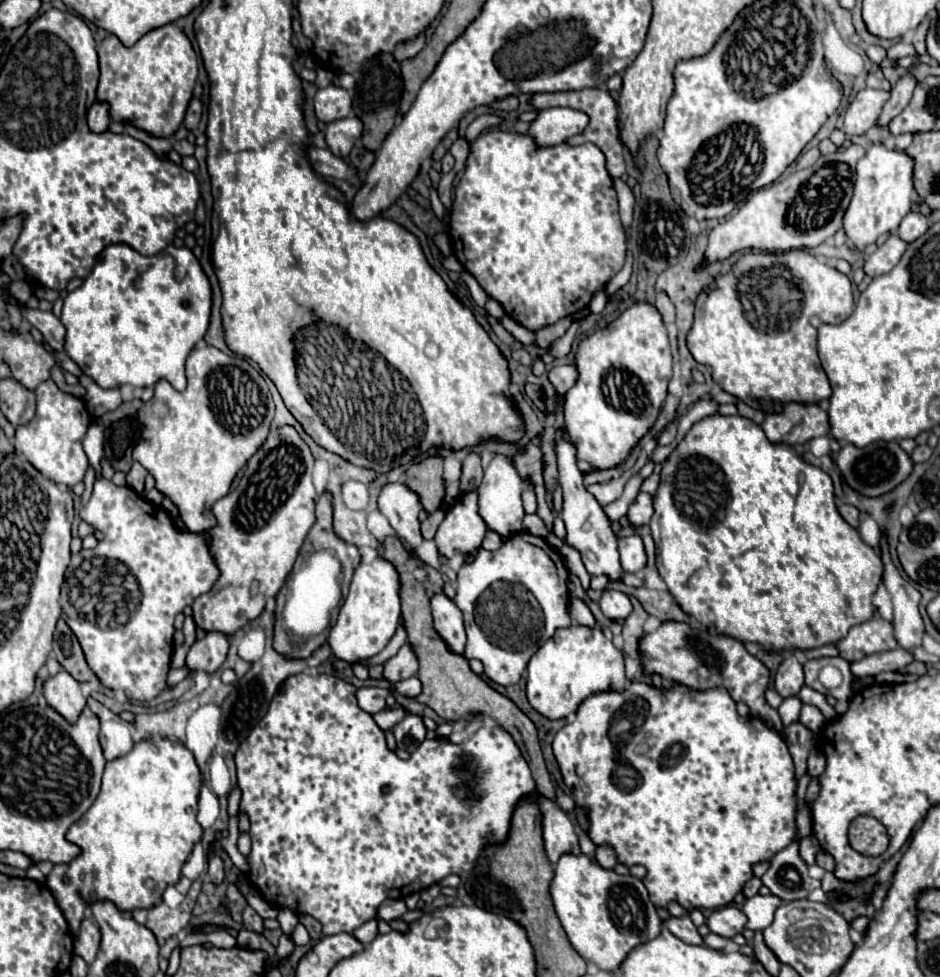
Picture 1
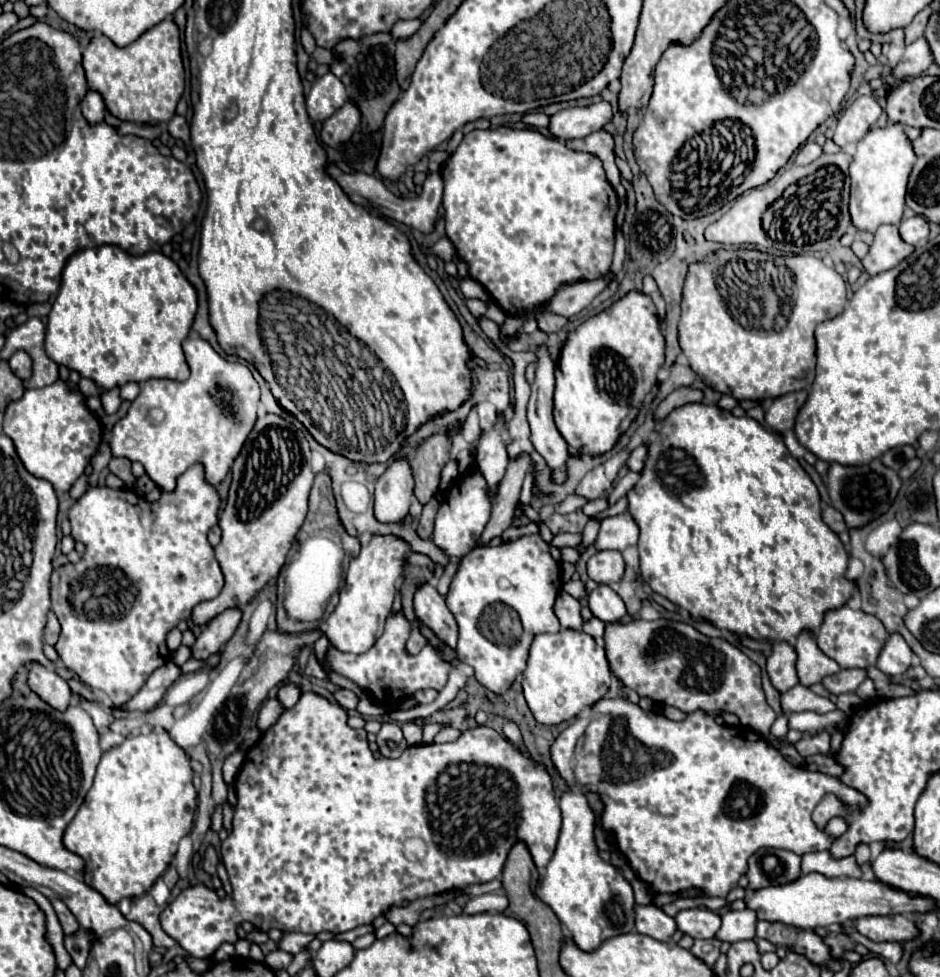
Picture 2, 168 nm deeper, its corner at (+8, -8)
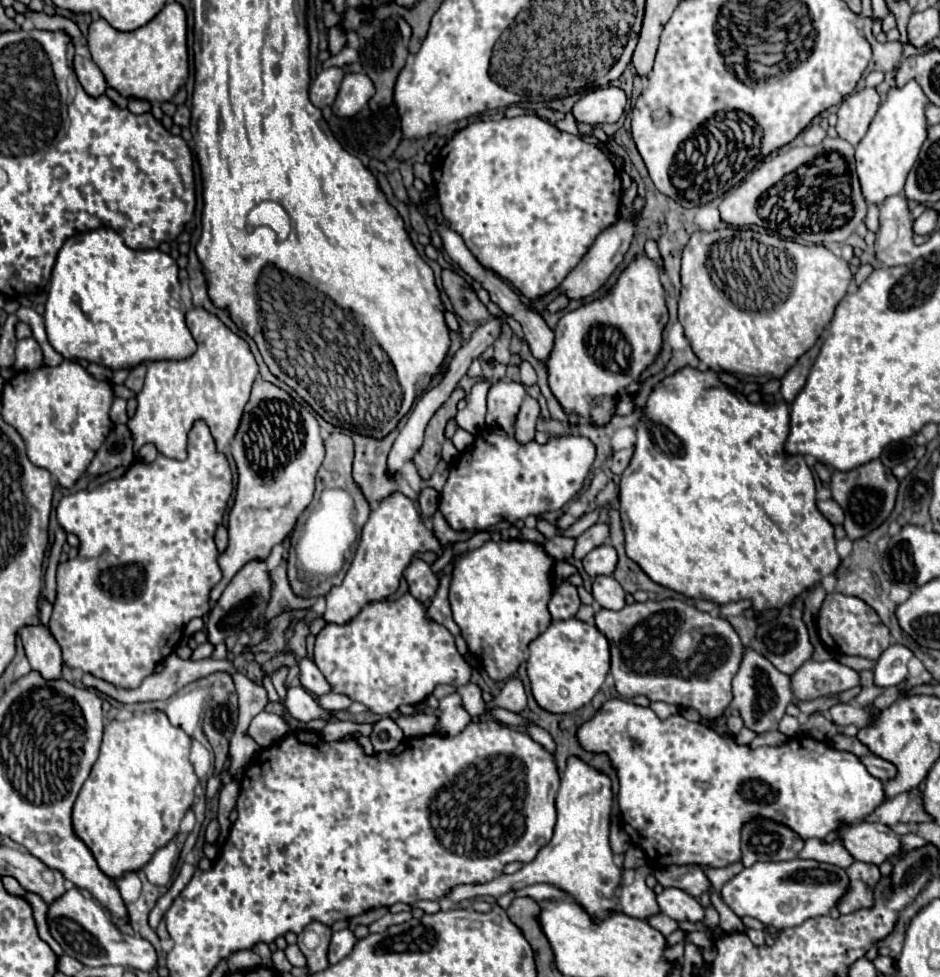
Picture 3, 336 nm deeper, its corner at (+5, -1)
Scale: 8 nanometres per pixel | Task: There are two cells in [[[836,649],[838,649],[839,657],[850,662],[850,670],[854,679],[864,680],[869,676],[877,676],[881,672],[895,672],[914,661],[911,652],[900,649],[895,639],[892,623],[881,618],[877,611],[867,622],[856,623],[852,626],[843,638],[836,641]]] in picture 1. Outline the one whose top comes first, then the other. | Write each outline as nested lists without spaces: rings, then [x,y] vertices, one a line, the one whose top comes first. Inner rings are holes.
[[[875,611],[867,622],[856,623],[836,641],[839,657],[855,662],[871,654],[896,650],[894,626]]]
[[[898,647],[896,650],[871,654],[855,662],[850,662],[850,670],[854,679],[864,680],[869,676],[877,676],[881,672],[901,670],[913,662],[913,659],[911,652]]]

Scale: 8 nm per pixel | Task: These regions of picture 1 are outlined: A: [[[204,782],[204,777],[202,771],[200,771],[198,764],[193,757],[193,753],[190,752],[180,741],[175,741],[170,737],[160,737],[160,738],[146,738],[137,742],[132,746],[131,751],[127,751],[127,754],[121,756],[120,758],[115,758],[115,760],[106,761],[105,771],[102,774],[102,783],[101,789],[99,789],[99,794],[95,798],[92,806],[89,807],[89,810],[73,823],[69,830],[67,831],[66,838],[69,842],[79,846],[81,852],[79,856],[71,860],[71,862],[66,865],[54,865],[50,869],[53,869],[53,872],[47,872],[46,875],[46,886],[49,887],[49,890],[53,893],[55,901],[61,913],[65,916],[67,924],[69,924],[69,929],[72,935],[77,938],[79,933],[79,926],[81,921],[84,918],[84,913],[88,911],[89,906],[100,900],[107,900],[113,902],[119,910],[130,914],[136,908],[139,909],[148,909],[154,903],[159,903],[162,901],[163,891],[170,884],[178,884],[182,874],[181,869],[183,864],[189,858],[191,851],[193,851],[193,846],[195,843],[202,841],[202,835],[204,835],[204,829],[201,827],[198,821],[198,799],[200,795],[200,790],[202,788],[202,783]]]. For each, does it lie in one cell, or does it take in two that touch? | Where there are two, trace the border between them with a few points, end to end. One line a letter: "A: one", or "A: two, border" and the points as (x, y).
A: one

